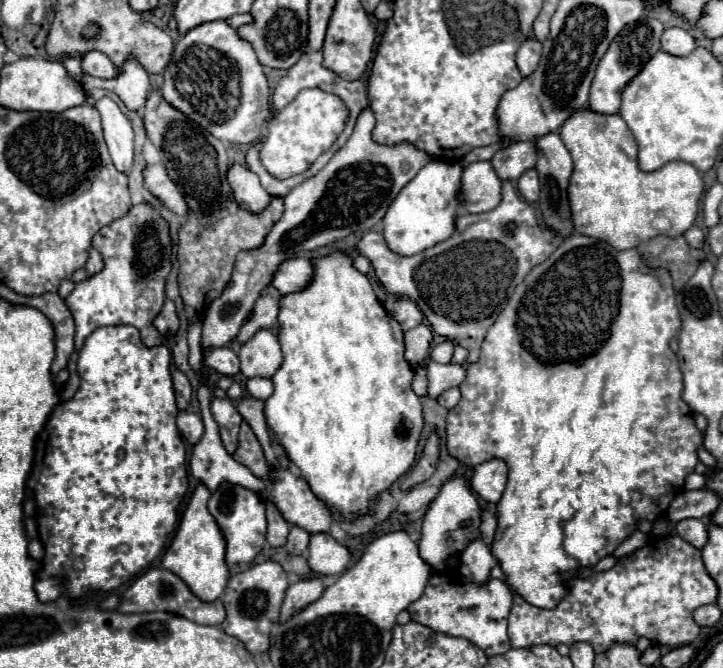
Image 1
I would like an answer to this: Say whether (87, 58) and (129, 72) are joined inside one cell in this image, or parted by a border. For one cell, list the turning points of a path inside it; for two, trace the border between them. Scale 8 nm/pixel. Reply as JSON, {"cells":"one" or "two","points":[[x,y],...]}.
{"cells":"two","points":[[83,74],[109,79],[114,78],[116,76],[117,68]]}

